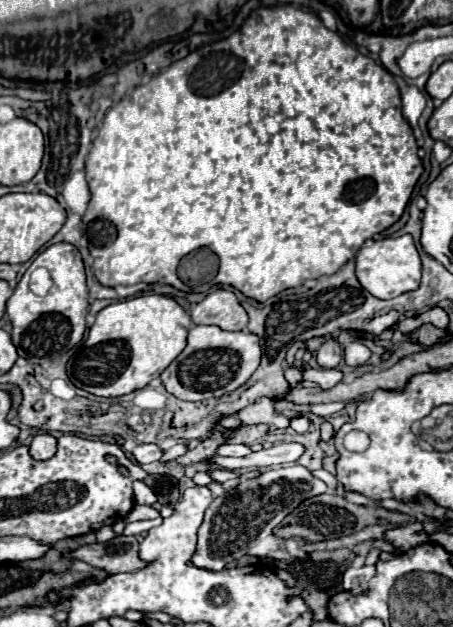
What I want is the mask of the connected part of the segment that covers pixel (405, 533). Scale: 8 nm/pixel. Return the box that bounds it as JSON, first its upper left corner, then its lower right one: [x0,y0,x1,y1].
[386,524,430,552]

